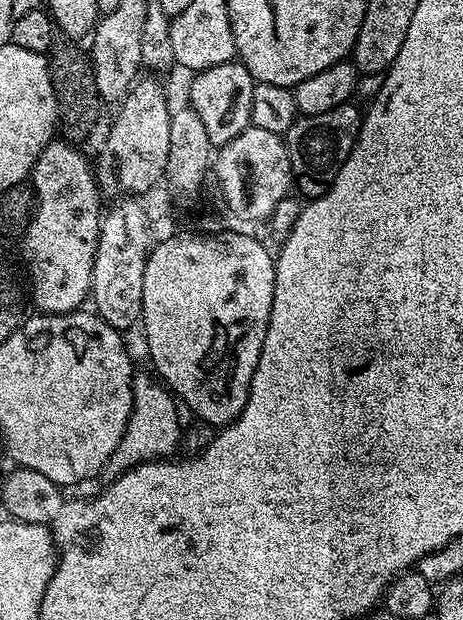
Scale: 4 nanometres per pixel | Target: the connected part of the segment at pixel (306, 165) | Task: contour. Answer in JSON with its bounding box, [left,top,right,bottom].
[283,104,362,199]

